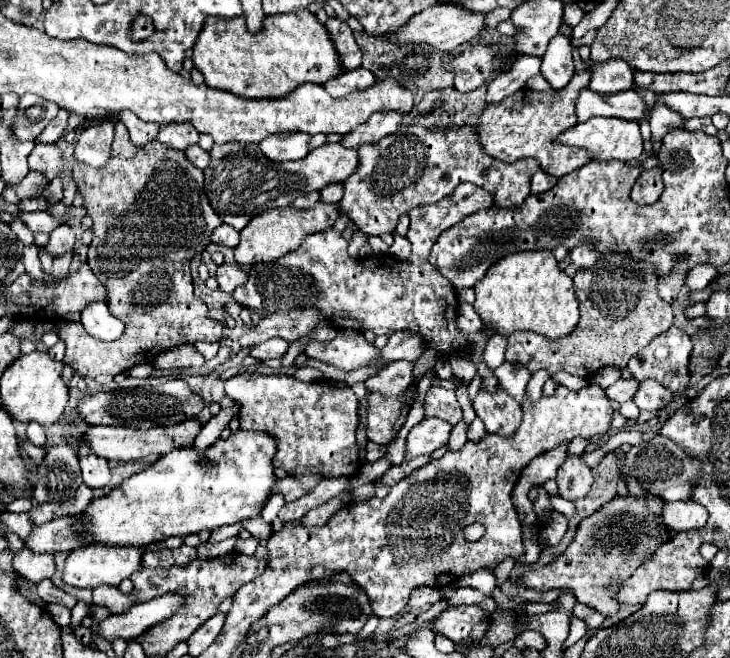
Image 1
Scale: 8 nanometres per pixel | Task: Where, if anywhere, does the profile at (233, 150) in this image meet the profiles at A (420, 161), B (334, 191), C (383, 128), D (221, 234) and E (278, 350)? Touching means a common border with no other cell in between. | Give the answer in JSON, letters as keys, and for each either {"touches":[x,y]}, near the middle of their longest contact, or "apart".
{"A":{"touches":[355,169]},"B":{"touches":[330,184]},"C":{"touches":[348,147]},"D":{"touches":[231,226]},"E":"apart"}

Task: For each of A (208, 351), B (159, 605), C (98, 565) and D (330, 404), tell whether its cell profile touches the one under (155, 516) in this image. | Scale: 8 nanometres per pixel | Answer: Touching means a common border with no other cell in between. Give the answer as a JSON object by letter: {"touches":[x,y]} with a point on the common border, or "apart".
{"A":"apart","B":"apart","C":{"touches":[122,544]},"D":{"touches":[267,432]}}

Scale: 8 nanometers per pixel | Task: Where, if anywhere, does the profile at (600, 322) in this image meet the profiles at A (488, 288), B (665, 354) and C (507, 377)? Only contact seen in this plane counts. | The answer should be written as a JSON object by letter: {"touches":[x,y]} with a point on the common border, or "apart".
{"A":{"touches":[560,336]},"B":{"touches":[647,344]},"C":{"touches":[520,364]}}

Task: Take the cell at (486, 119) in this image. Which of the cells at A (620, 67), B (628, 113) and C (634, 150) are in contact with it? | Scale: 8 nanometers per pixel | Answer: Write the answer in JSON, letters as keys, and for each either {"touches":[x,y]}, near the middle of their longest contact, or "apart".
{"A":{"touches":[590,76]},"B":{"touches":[575,101]},"C":{"touches":[573,145]}}

